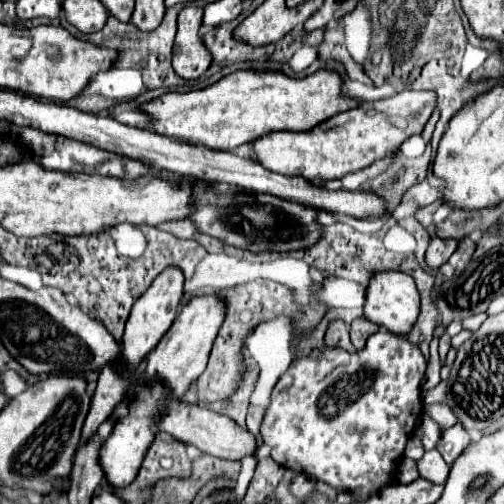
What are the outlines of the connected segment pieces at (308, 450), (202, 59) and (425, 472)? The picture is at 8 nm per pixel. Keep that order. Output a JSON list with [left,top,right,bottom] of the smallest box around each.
[[261,329,427,501],[173,5,211,79],[419,449,449,485]]

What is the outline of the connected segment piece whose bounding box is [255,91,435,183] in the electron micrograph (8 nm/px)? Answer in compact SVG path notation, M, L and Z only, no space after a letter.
M401 91L381 101L359 103L309 131L275 131L259 137L255 141L257 161L265 169L283 175L301 175L311 183L343 179L349 173L361 171L375 161L393 155L407 137L423 131L433 109L435 93L431 91Z

